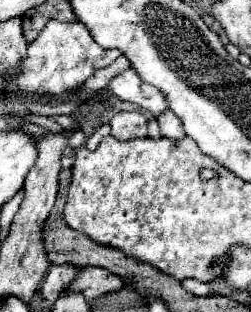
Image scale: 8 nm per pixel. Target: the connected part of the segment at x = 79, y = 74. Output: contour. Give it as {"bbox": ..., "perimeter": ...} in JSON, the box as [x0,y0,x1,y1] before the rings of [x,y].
{"bbox":[18,21,122,95],"perimeter":[[[50,21],[38,33],[38,37],[28,45],[26,59],[22,61],[22,71],[18,75],[18,87],[34,93],[60,95],[66,89],[80,87],[94,71],[108,67],[122,53],[118,49],[102,49],[84,27],[84,23],[72,21]]]}

